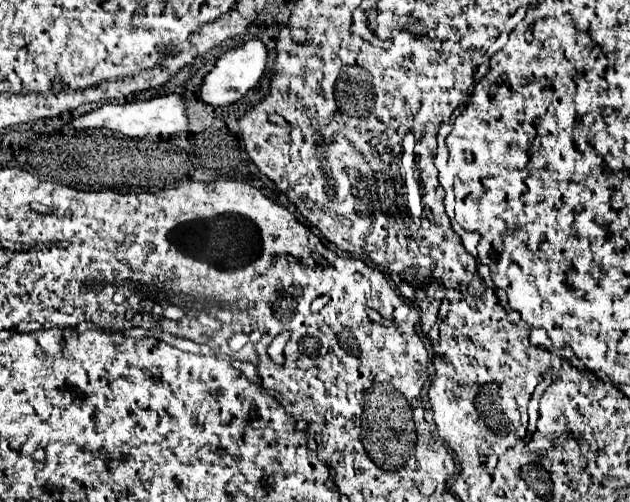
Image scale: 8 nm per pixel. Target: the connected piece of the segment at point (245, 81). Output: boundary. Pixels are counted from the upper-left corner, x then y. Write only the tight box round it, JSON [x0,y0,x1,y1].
[200,39,266,107]

